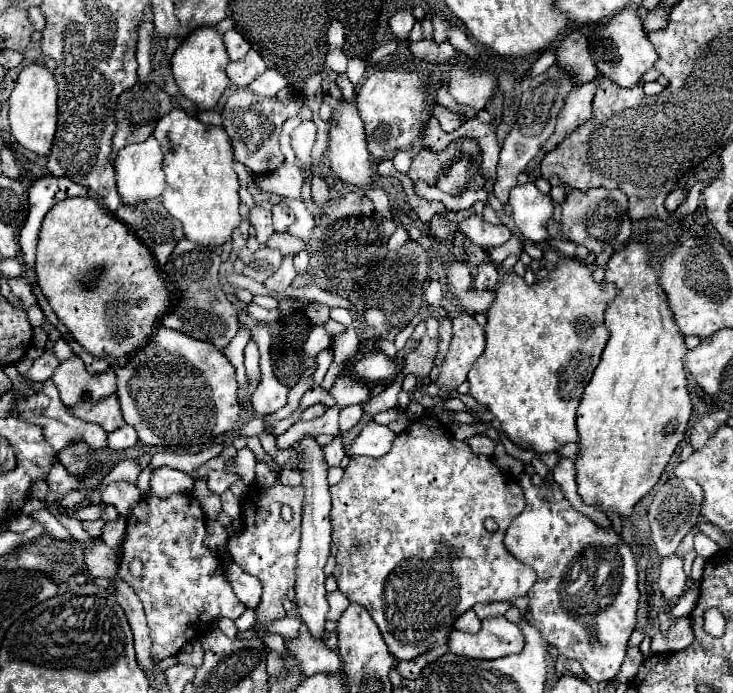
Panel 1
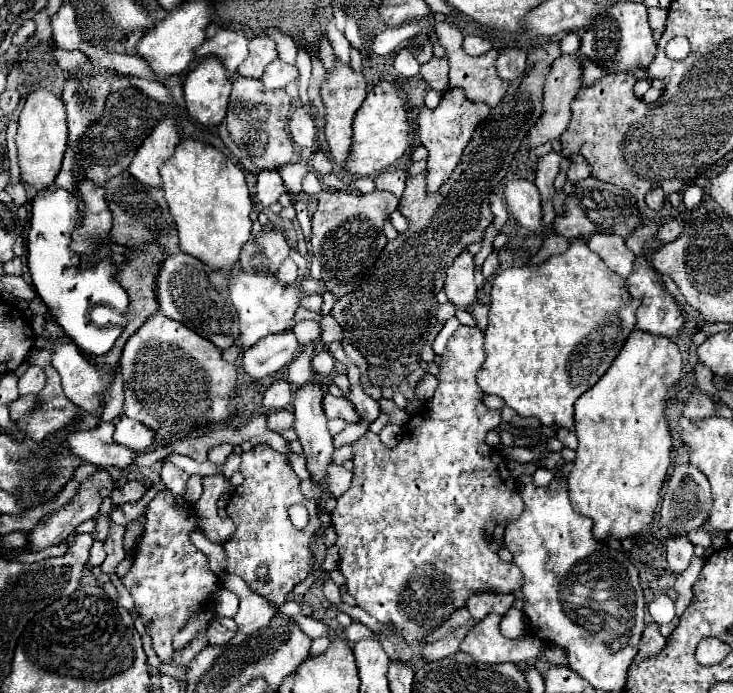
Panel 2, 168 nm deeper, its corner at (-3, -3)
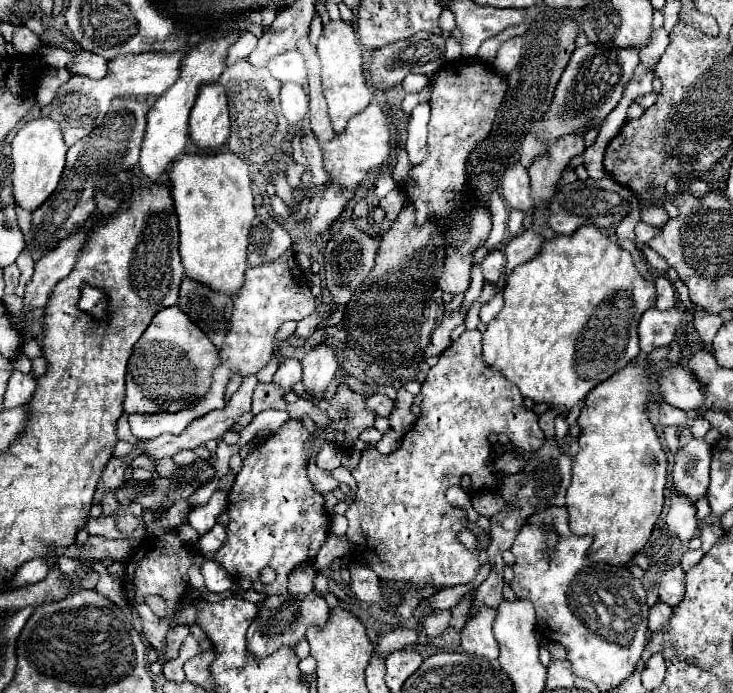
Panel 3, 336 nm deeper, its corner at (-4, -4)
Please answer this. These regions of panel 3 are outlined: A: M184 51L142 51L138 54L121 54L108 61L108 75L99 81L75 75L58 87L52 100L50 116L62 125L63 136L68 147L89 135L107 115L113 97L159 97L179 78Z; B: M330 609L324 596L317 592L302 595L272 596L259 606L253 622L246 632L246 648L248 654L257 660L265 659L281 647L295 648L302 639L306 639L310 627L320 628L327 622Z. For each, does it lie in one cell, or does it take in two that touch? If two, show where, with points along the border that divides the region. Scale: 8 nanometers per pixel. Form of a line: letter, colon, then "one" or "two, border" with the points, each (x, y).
A: one
B: one

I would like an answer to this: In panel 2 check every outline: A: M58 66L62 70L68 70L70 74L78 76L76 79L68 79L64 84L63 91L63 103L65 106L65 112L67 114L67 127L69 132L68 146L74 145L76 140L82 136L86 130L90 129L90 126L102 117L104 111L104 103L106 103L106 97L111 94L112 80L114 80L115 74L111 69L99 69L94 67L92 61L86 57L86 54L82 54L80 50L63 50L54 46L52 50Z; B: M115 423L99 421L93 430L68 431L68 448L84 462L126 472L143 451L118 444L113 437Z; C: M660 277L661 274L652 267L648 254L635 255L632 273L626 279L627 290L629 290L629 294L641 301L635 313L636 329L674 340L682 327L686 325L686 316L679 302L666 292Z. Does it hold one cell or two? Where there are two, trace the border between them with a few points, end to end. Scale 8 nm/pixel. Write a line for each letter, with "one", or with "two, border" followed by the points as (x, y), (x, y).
A: one
B: one
C: one

